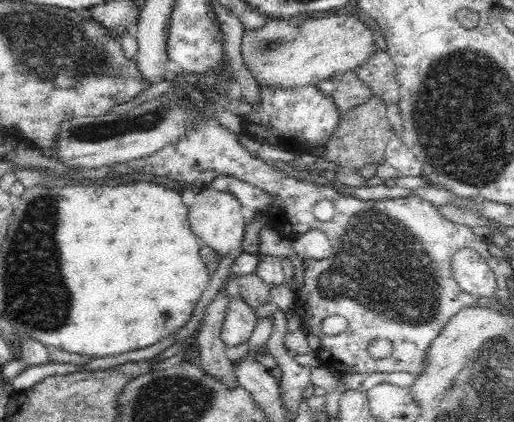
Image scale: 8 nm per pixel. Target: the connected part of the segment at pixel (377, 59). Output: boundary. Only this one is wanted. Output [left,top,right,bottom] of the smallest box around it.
[356,47,400,103]

